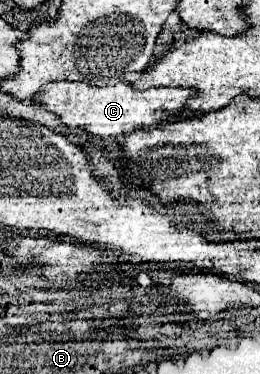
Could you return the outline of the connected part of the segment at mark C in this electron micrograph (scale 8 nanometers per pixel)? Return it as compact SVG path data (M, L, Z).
M56 82L42 88L36 100L50 112L58 114L66 126L82 126L98 138L124 136L132 130L160 126L166 120L176 120L182 114L186 102L196 96L194 88L148 88L136 90L130 82L118 82L116 86L98 88L82 82Z

